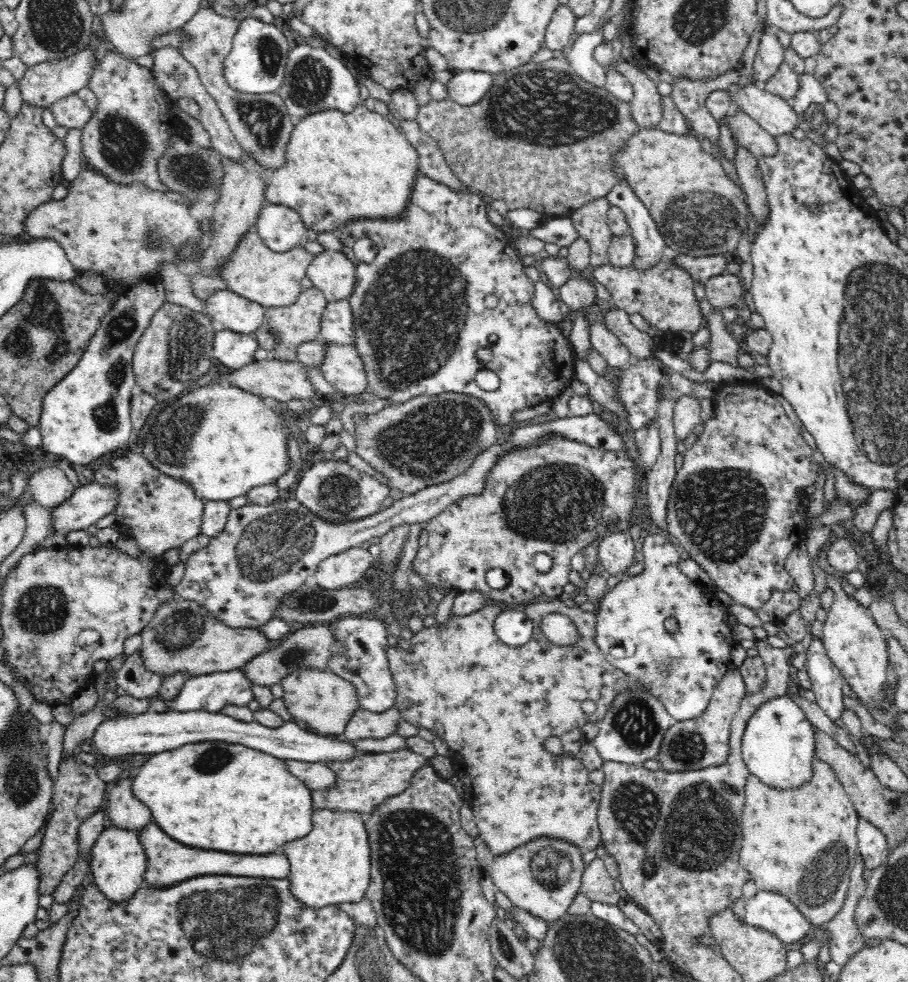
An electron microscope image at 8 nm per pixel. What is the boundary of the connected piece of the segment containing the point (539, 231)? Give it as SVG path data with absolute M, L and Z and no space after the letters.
M568 216L547 217L538 228L523 233L548 244L557 244L560 248L570 246L579 237L576 227Z

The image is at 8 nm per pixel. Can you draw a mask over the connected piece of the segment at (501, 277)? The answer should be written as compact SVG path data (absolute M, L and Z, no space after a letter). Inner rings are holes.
M420 173L416 177L416 182L410 198L410 206L404 212L400 220L356 220L348 223L339 231L338 237L341 237L344 243L343 253L355 264L356 284L354 292L350 295L349 303L353 312L354 334L356 351L362 359L367 372L368 391L373 392L376 398L391 398L393 403L406 402L408 399L420 396L436 396L444 392L456 392L458 394L471 394L486 403L486 406L493 413L493 418L498 425L504 424L506 427L512 418L512 412L536 406L540 402L553 400L574 380L574 360L575 353L572 351L569 340L566 340L558 331L558 326L544 323L536 314L531 300L534 294L534 285L530 283L524 273L524 266L521 257L512 245L512 240L497 227L490 223L486 216L486 206L488 200L486 197L476 192L454 191L448 188L448 185L436 183L436 181ZM360 238L370 238L378 247L378 252L370 264L358 261L352 250L354 243ZM480 348L490 348L492 350L492 360L485 367L482 367L476 359L476 351ZM480 370L492 370L498 375L499 387L494 391L484 391L478 387L474 376Z

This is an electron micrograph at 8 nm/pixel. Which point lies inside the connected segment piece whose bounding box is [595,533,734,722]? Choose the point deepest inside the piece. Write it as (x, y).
(681, 669)

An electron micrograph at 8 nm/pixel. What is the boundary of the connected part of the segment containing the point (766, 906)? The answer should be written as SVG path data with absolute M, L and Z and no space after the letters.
M760 891L745 901L744 920L748 925L776 935L783 943L797 947L810 930L810 922L780 893Z

